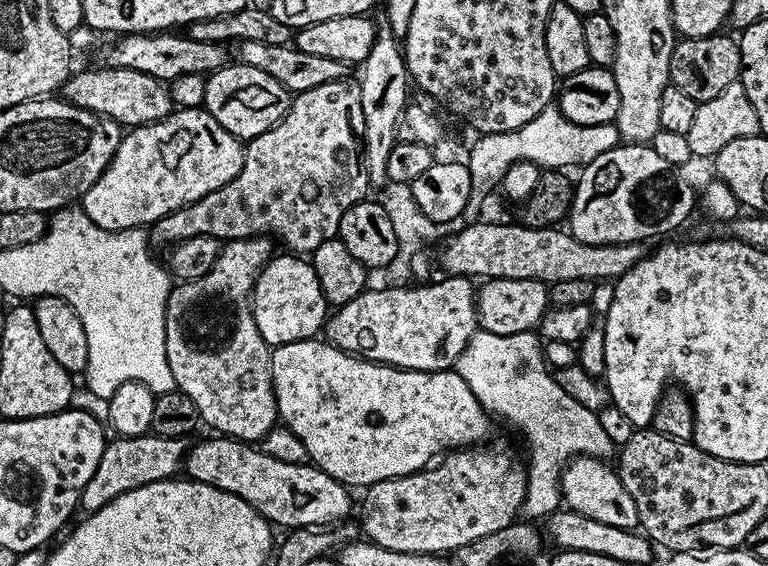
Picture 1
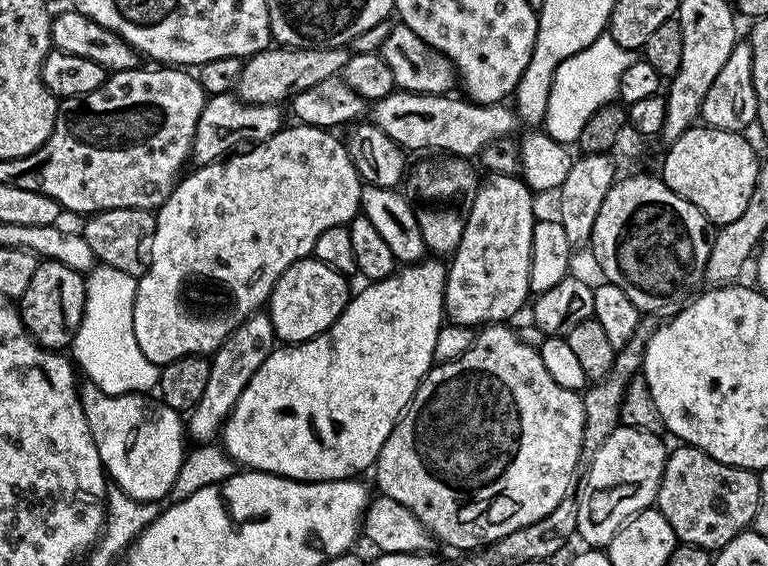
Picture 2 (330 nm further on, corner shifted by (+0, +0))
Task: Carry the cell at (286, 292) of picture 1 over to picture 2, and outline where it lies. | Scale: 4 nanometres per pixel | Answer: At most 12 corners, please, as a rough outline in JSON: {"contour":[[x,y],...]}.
{"contour":[[315,258],[294,262],[268,297],[277,341],[322,334],[349,281]]}

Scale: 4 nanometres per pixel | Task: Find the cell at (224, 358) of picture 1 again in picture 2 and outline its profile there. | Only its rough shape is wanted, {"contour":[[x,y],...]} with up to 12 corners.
{"contour":[[299,122],[155,213],[138,350],[211,357],[360,212],[345,141]]}

